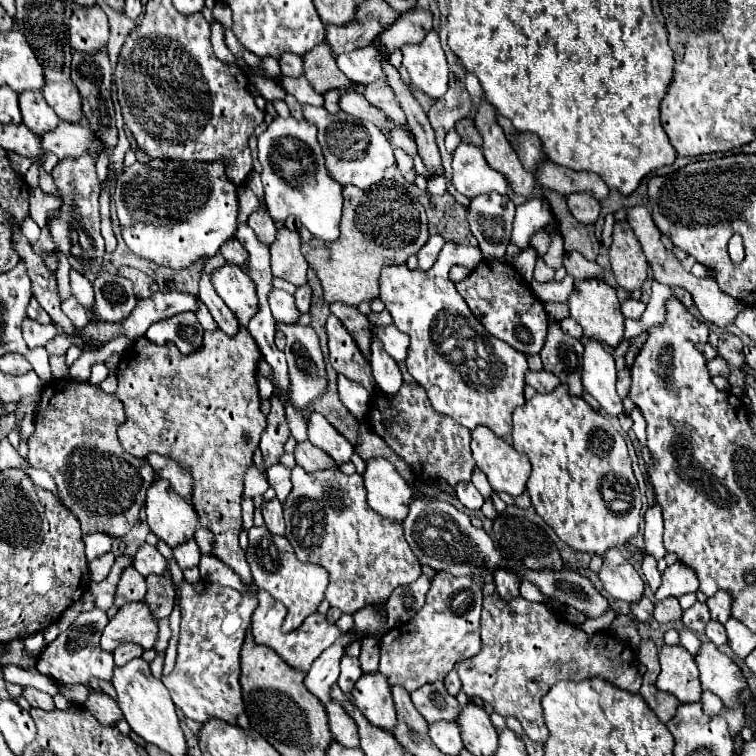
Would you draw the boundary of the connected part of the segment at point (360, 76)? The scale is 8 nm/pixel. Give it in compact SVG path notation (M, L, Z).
M368 45L368 47L362 47L362 49L356 49L352 53L342 53L336 57L336 63L338 63L338 69L348 77L352 79L354 83L372 83L376 81L376 77L384 79L386 81L386 75L380 67L380 55L376 53L374 45Z

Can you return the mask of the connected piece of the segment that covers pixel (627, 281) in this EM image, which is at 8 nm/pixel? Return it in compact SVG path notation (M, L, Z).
M626 221L614 225L614 241L610 247L610 263L618 285L626 291L640 289L648 275L648 261L642 247Z

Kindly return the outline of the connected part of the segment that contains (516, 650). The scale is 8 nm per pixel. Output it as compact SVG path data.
M492 593L484 597L480 627L482 651L456 665L462 689L468 697L480 697L490 703L496 713L504 717L514 715L522 723L524 733L536 743L548 739L540 701L554 683L562 679L584 681L598 675L630 693L640 691L642 675L638 673L638 659L630 649L606 631L598 631L592 637L586 635L582 627L554 615L544 603L530 603L522 597L502 601L498 593Z

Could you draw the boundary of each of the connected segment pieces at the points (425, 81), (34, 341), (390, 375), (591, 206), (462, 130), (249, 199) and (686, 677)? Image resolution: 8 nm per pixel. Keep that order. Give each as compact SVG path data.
M430 31L422 43L404 45L404 67L410 73L412 85L438 99L448 89L448 65L436 31Z
M32 319L22 321L22 337L30 349L46 345L50 339L56 337L56 333L58 333L58 329L54 325L42 325Z
M376 337L372 338L370 349L370 365L378 387L388 395L396 395L402 385L402 375L396 361L384 351L381 342Z
M592 193L568 195L568 209L580 223L596 223L600 215L600 201Z
M464 117L462 121L458 121L456 131L460 133L464 143L472 143L476 147L482 145L482 137L480 137L480 133L478 133L478 129L476 129L476 125L474 125L474 121L470 117Z
M240 185L238 187L238 223L246 223L248 217L258 209L260 201L258 197L252 193L252 189L248 185Z
M664 645L660 649L660 675L656 687L664 693L672 693L680 703L700 701L702 687L698 681L698 669L694 657L680 645Z

